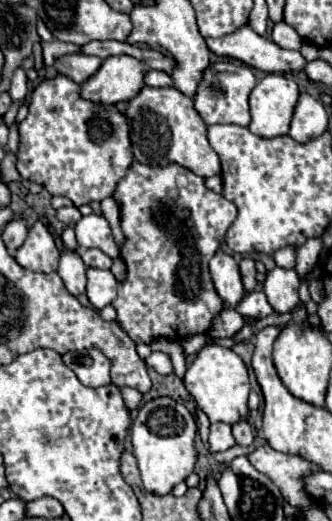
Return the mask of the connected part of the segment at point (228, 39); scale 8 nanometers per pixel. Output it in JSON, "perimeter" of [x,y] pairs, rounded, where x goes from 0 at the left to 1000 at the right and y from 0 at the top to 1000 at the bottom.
{"perimeter":[[[753,50],[663,73],[620,73],[651,107],[711,111],[789,138],[910,138],[922,115],[898,96],[855,96],[807,73],[777,69]]]}

